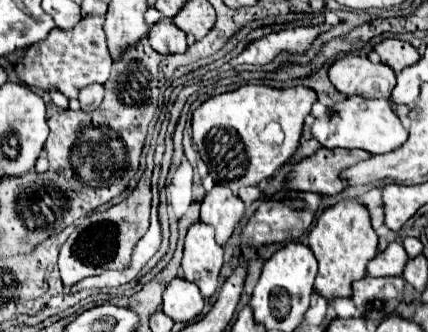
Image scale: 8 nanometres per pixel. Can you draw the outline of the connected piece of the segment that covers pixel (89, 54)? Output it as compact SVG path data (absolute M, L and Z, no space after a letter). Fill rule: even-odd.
M90 16L82 18L72 30L50 30L50 36L46 40L40 40L38 44L32 44L26 52L26 56L16 62L18 78L28 86L38 86L42 90L50 90L56 86L66 98L76 98L78 90L100 82L104 84L110 74L110 52L106 48L106 36L104 36L104 16Z

